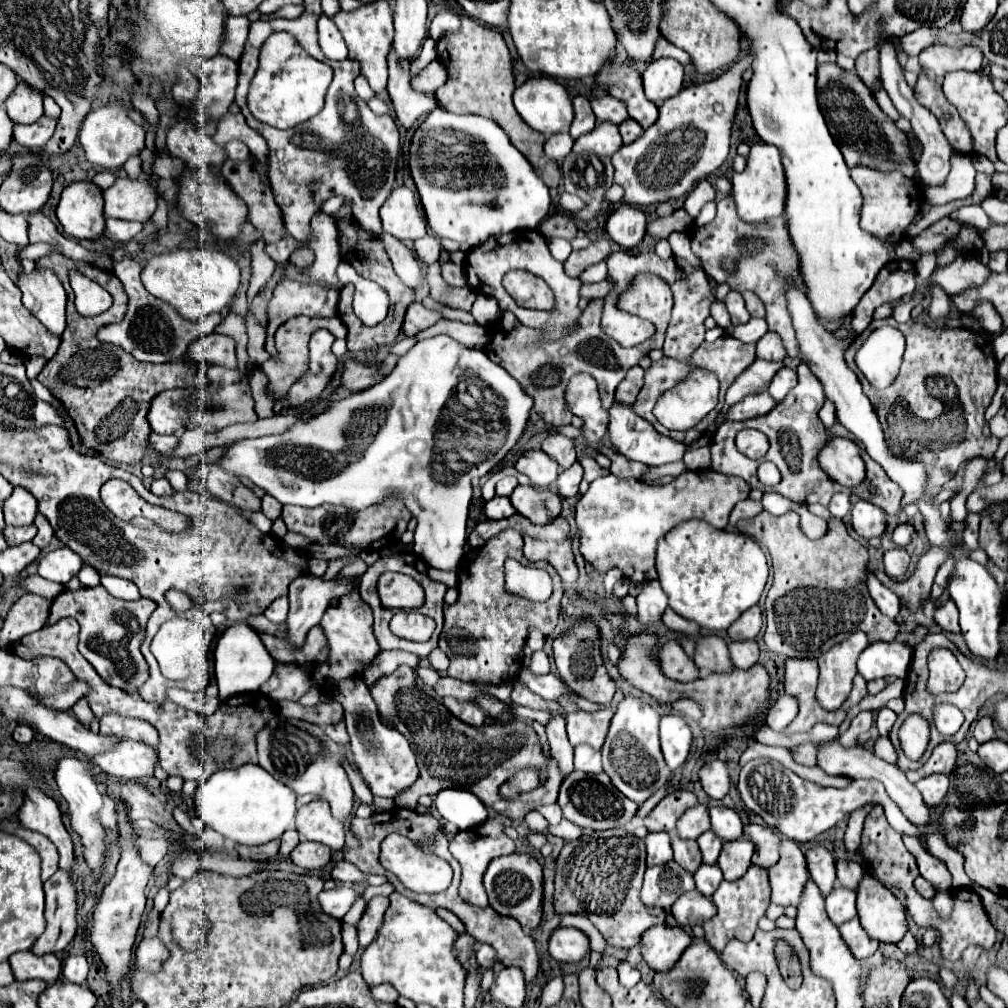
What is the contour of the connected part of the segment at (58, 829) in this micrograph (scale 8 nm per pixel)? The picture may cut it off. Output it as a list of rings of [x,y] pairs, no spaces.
[[[29,787],[25,791],[25,801],[19,807],[19,821],[27,829],[49,837],[61,855],[59,867],[65,871],[71,869],[73,843],[71,843],[71,835],[67,833],[67,829],[61,821],[61,811],[59,811],[59,805],[55,803],[55,799],[51,799],[37,787]]]

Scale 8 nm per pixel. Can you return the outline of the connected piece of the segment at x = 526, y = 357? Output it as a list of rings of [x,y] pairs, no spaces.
[[[601,299],[591,301],[587,309],[581,313],[577,323],[569,327],[569,333],[555,343],[541,343],[541,331],[533,327],[521,325],[513,313],[503,313],[501,321],[491,327],[491,343],[485,345],[485,353],[497,365],[501,365],[513,379],[519,381],[521,389],[533,397],[533,411],[545,419],[549,425],[569,425],[571,413],[565,407],[565,399],[561,399],[561,391],[565,391],[565,383],[569,383],[573,373],[589,373],[599,383],[599,395],[603,409],[613,405],[613,395],[617,385],[623,381],[627,369],[637,365],[647,351],[661,349],[663,339],[647,339],[635,347],[621,347],[617,341],[607,337],[599,325],[601,319]]]

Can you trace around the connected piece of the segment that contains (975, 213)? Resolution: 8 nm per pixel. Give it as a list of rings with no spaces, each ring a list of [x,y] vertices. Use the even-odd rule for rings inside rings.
[[[969,205],[969,207],[959,207],[955,209],[953,213],[947,215],[949,219],[957,221],[957,223],[963,223],[963,225],[973,225],[977,229],[987,229],[991,223],[989,223],[989,217],[987,213],[981,209],[981,205]]]

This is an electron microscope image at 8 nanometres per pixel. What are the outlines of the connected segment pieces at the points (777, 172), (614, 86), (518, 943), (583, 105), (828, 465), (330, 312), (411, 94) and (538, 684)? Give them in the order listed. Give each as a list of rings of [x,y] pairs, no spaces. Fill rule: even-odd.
[[[767,143],[751,145],[751,153],[747,157],[747,167],[741,173],[733,173],[733,199],[737,205],[737,213],[747,223],[759,223],[761,219],[781,217],[785,207],[785,173],[781,167],[779,149]]]
[[[603,67],[595,83],[609,95],[617,95],[617,99],[625,101],[629,117],[635,119],[643,129],[651,127],[651,123],[659,117],[657,105],[651,103],[643,93],[641,73],[637,67]]]
[[[389,877],[389,881],[395,885],[395,889],[397,889],[399,893],[405,893],[409,899],[413,899],[413,901],[417,901],[417,903],[423,903],[423,905],[433,907],[433,909],[443,907],[443,909],[453,911],[453,913],[465,923],[469,935],[473,935],[479,943],[487,943],[487,945],[491,945],[491,947],[495,949],[495,957],[497,957],[505,967],[507,967],[507,965],[509,965],[509,967],[511,967],[511,965],[521,967],[523,973],[525,973],[527,983],[531,983],[531,981],[535,979],[537,969],[539,969],[539,955],[537,955],[537,951],[535,951],[535,941],[521,929],[521,925],[519,925],[517,921],[513,921],[513,919],[509,919],[509,917],[503,917],[503,915],[497,915],[497,911],[493,911],[491,907],[479,909],[479,907],[473,907],[473,905],[465,903],[465,901],[457,895],[457,887],[455,887],[455,885],[451,885],[445,893],[439,893],[439,895],[419,895],[419,893],[413,893],[413,891],[405,889],[405,887],[397,881],[397,877]]]
[[[583,95],[573,97],[573,109],[575,109],[575,119],[571,123],[571,137],[577,139],[577,137],[581,137],[583,133],[589,133],[595,127],[597,117],[591,111],[589,99],[583,97]]]
[[[831,439],[821,451],[821,467],[835,483],[847,489],[857,489],[865,481],[865,463],[859,447],[849,439]]]
[[[283,277],[275,291],[273,299],[267,307],[267,343],[265,349],[271,357],[277,355],[273,335],[279,325],[297,315],[307,317],[335,317],[337,307],[331,305],[331,291],[319,285],[307,285],[301,281],[293,281]]]
[[[391,47],[389,55],[387,55],[387,63],[389,63],[387,91],[389,91],[389,97],[395,105],[395,113],[397,113],[399,123],[405,129],[409,129],[421,115],[431,113],[437,107],[437,103],[433,97],[427,97],[427,95],[411,89],[411,85],[409,85],[411,61],[399,57],[395,53],[395,47]]]
[[[521,669],[521,675],[517,677],[517,681],[525,683],[533,693],[539,693],[545,699],[559,699],[563,695],[571,697],[577,695],[573,689],[569,689],[557,675],[549,673],[549,675],[533,675],[527,669]]]

